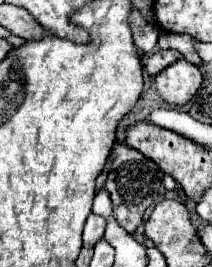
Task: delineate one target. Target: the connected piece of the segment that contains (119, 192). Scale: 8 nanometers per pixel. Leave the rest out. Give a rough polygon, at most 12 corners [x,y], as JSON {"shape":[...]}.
{"shape":[[115,143],[105,189],[129,235],[163,187],[151,159]]}

